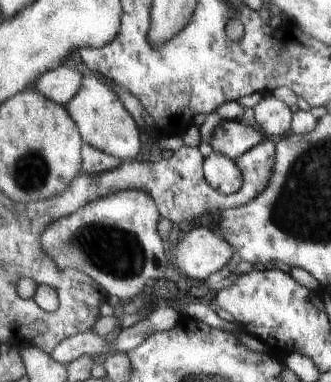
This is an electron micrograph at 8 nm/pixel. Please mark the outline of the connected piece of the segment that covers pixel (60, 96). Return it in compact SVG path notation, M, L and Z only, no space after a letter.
M63 65L46 72L32 88L53 102L65 106L79 92L81 84L81 73Z

